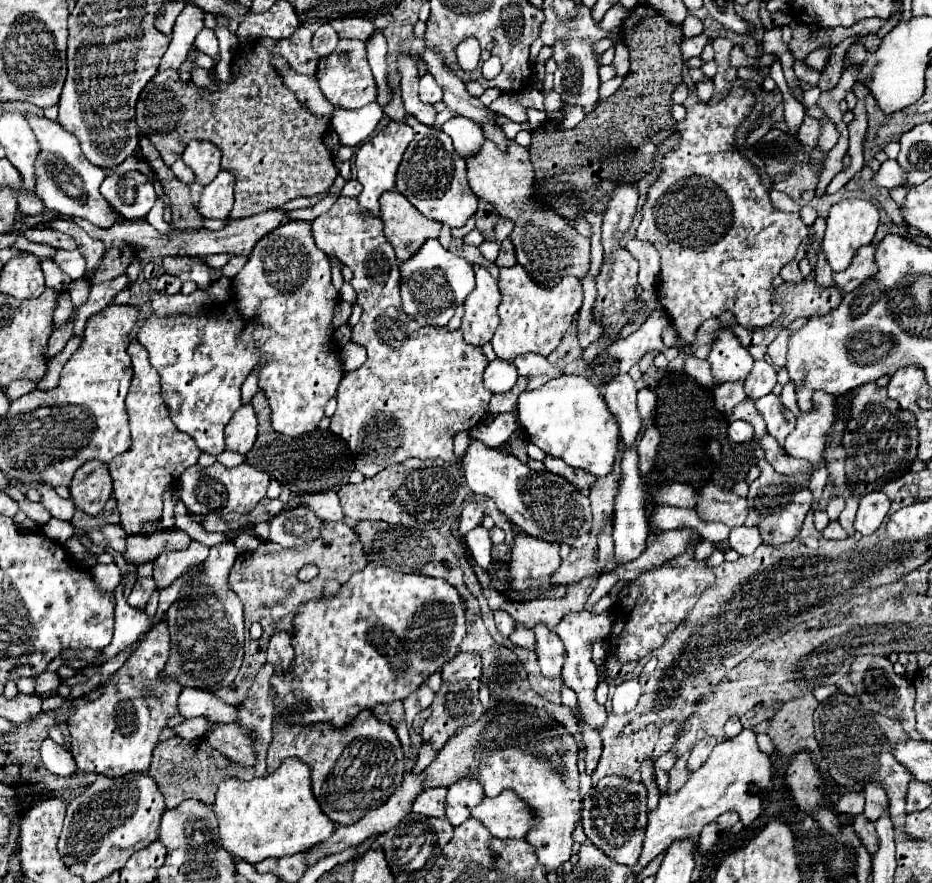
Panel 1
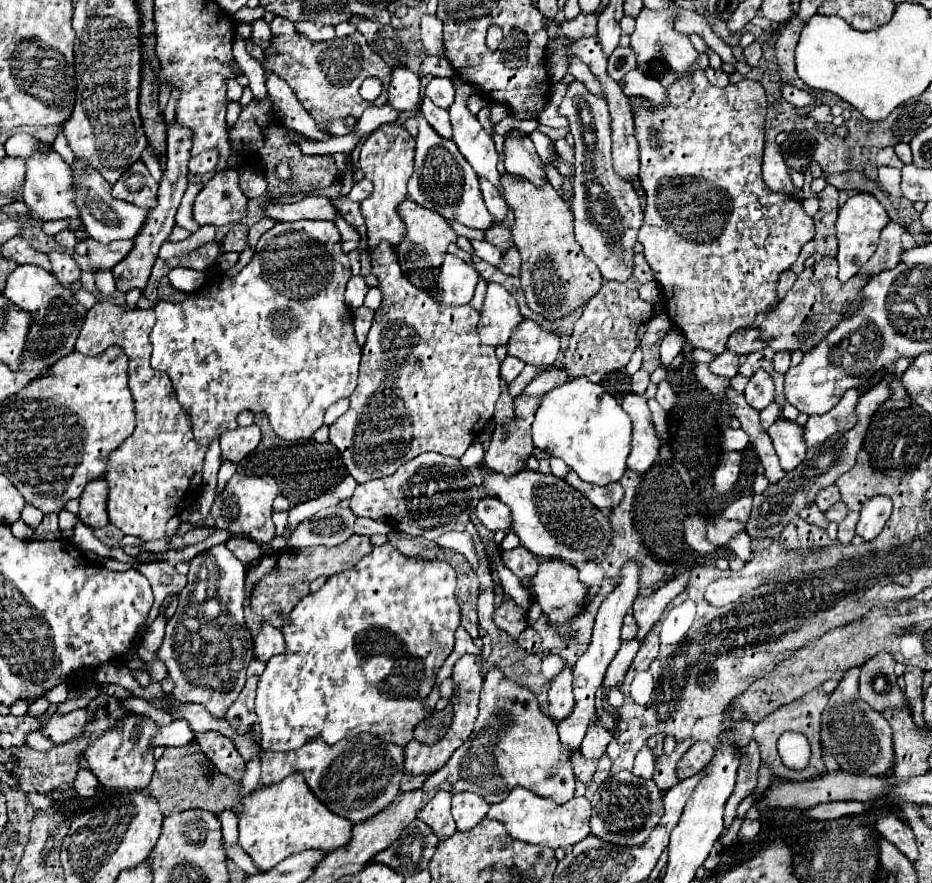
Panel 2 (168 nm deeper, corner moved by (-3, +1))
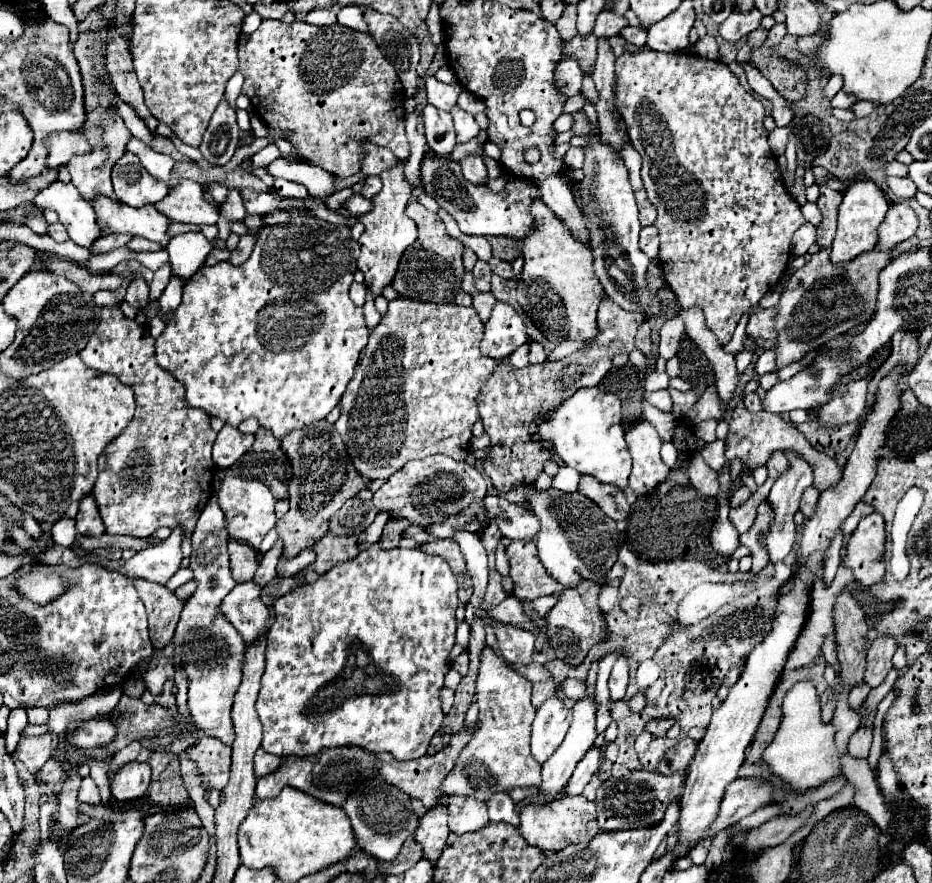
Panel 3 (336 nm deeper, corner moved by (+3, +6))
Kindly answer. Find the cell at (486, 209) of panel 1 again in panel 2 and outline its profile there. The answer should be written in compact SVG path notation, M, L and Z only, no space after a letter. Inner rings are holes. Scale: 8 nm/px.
M491 227L491 229L487 229L485 231L485 239L489 243L493 243L495 247L499 247L503 253L515 245L507 227Z

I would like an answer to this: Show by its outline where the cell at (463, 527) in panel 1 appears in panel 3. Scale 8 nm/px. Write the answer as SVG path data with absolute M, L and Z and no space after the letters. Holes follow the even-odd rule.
M487 494L483 504L485 504L485 514L489 524L497 524L503 536L511 540L513 538L529 540L539 532L539 520L523 506L511 504L505 498L495 494Z

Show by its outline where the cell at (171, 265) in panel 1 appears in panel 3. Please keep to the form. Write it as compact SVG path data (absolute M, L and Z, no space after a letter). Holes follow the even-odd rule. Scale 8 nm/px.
M133 236L125 246L129 250L133 250L133 252L155 252L155 250L161 250L161 246L157 246L157 242L145 240L141 236Z

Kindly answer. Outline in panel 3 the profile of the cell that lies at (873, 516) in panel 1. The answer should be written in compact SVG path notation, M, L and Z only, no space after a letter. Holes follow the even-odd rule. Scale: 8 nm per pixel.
M879 512L861 518L857 530L849 538L847 556L843 566L853 570L853 576L861 586L871 586L883 580L885 564L881 560L885 544L885 522Z

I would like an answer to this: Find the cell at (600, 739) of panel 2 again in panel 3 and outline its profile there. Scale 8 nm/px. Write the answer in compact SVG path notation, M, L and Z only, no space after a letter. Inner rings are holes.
M593 746L585 758L577 764L571 780L569 780L569 794L581 794L585 784L589 782L589 778L599 770L599 764L601 764L601 748Z

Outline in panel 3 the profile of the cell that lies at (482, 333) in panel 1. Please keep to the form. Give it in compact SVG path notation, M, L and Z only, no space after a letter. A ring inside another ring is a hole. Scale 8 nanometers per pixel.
M495 300L481 340L481 354L491 358L507 358L515 348L527 342L523 318L509 302Z

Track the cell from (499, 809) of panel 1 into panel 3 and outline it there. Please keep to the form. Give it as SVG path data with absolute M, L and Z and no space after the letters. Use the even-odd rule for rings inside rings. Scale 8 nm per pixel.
M565 796L545 806L529 804L525 806L525 810L521 810L519 818L519 834L527 840L527 844L541 850L563 850L573 842L589 842L599 832L595 820L595 804L583 796Z

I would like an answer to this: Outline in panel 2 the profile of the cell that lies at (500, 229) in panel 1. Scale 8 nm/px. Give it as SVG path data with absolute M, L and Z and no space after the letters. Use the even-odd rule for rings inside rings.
M479 177L479 183L481 183L481 193L483 193L483 201L485 201L487 209L497 219L497 223L503 223L503 219L507 215L507 207L505 207L503 197L499 195L499 191L485 177Z

